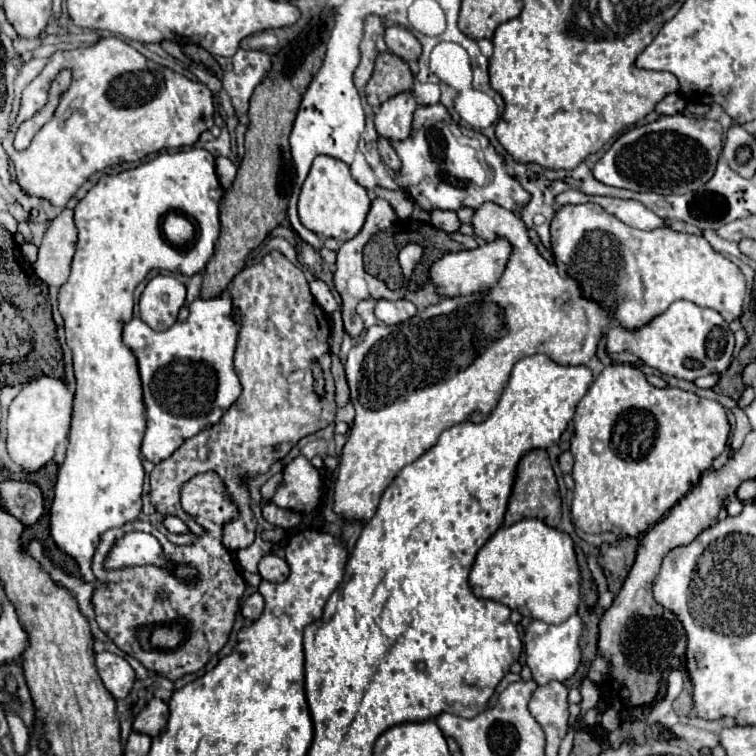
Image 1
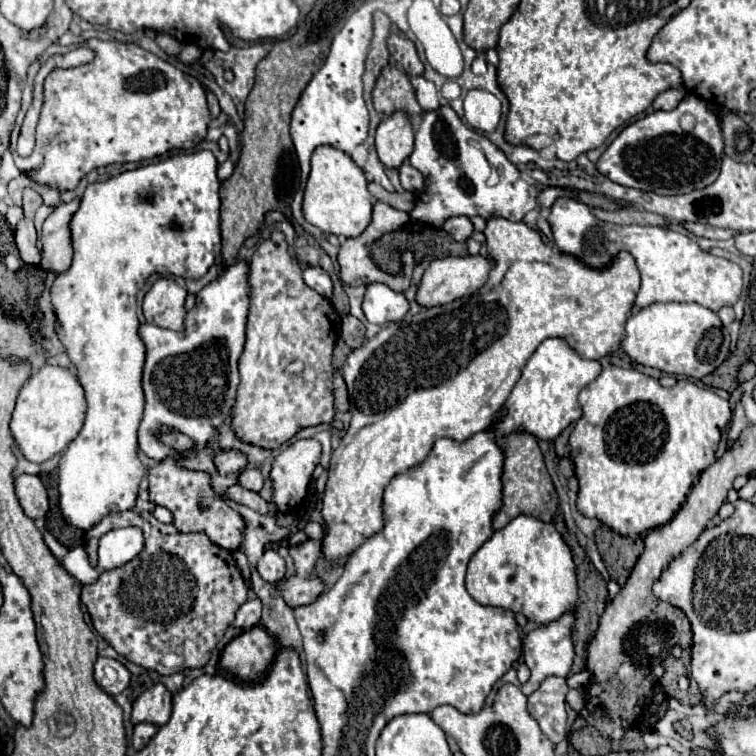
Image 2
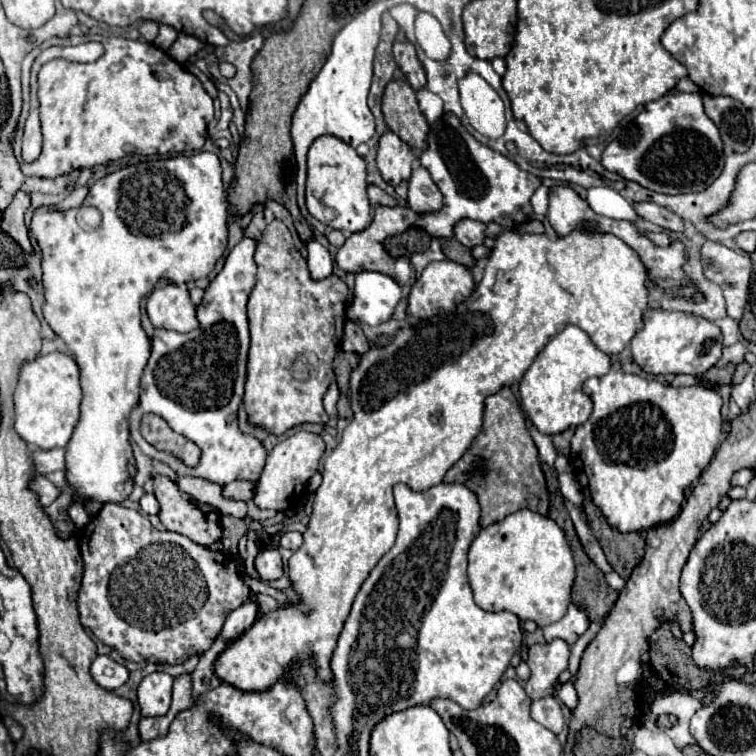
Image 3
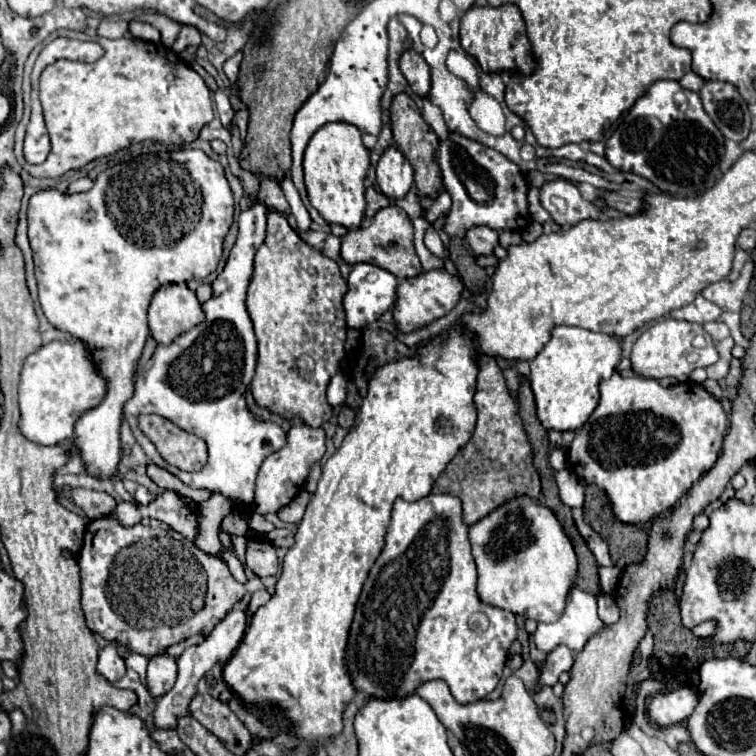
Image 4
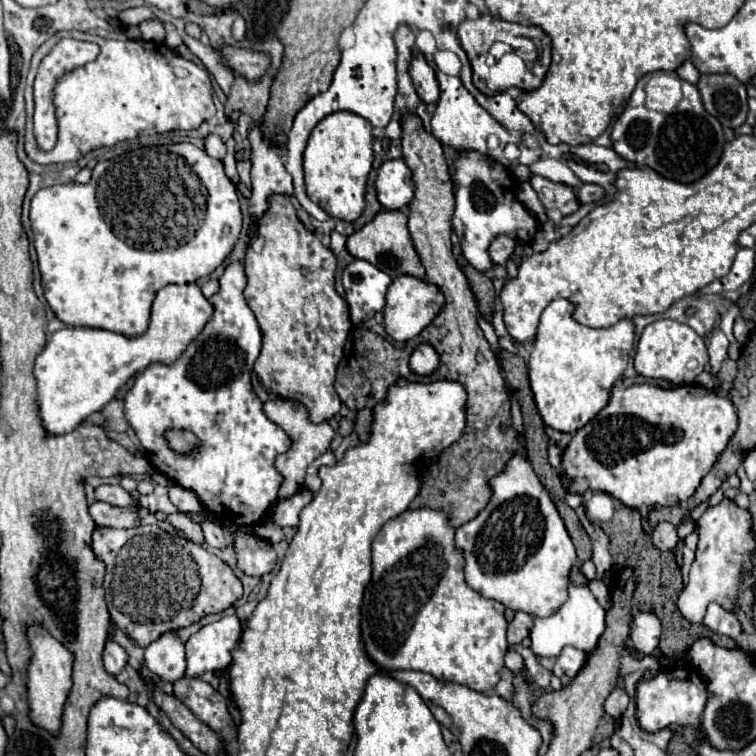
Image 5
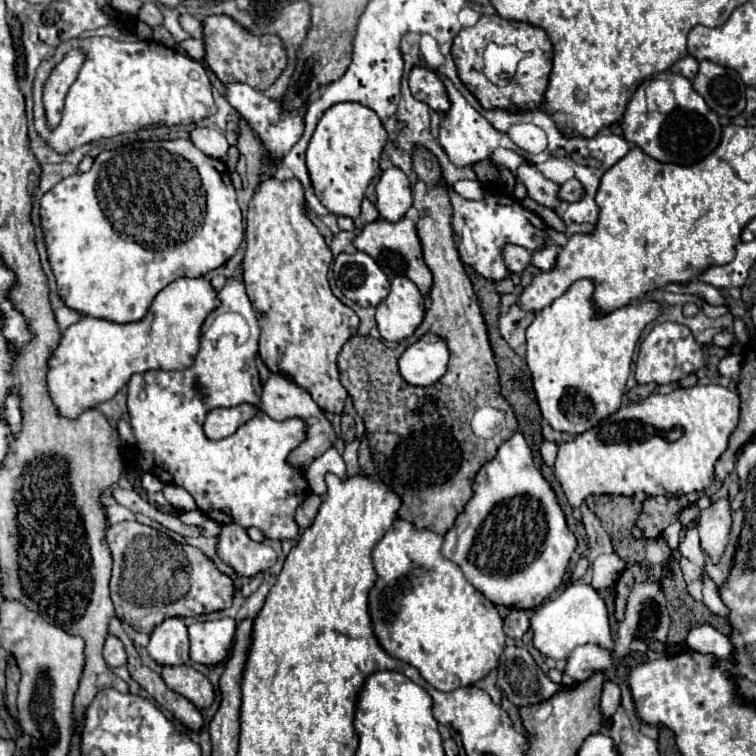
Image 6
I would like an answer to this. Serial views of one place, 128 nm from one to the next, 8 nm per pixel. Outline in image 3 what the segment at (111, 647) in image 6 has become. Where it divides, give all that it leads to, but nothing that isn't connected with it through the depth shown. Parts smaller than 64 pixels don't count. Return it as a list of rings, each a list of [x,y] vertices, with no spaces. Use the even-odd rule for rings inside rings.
[[[96,656],[92,662],[92,678],[106,690],[116,690],[128,680],[128,670],[110,656]]]

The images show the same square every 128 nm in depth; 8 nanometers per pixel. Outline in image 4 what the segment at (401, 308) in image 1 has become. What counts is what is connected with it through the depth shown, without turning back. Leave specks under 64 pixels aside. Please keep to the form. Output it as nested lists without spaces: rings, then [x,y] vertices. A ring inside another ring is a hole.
[[[356,264],[348,276],[348,292],[344,296],[346,324],[360,330],[376,322],[396,300],[398,280],[374,264]]]

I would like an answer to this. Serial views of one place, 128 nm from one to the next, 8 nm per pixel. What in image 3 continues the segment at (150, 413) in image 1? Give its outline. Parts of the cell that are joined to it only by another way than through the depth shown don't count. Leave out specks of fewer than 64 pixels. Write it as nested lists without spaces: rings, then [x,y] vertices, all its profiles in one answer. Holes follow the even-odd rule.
[[[244,236],[230,250],[222,272],[210,282],[202,304],[196,308],[200,320],[198,330],[180,334],[158,328],[154,332],[152,356],[140,382],[140,402],[130,412],[130,434],[134,434],[136,444],[148,458],[168,464],[178,476],[196,476],[224,486],[232,480],[256,482],[264,468],[268,450],[258,438],[240,432],[236,414],[240,402],[234,402],[234,384],[246,382],[250,348],[246,302],[256,280],[256,244],[254,238]],[[148,412],[162,416],[174,432],[180,432],[202,448],[202,458],[196,468],[174,462],[166,452],[146,448],[148,444],[142,440],[138,426],[142,414]]]

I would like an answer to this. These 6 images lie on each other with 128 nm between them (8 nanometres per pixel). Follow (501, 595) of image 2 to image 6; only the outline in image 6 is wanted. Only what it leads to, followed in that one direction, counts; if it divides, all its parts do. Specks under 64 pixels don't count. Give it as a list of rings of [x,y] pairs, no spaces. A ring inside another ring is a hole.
[[[516,432],[506,440],[498,448],[496,456],[480,468],[472,482],[472,492],[472,498],[444,536],[442,556],[458,564],[464,578],[490,602],[522,610],[540,606],[560,586],[576,548],[576,536],[566,524],[554,490],[534,466],[532,452],[522,432]],[[494,508],[496,522],[492,514]],[[478,530],[480,554],[474,554],[472,548],[478,540]]]

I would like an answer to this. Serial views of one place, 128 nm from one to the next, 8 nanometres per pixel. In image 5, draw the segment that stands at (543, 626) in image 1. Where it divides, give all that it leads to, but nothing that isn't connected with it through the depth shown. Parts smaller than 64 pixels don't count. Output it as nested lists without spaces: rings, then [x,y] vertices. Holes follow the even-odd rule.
[[[568,646],[568,648],[564,648],[562,652],[560,652],[560,656],[556,658],[556,664],[554,664],[554,674],[560,678],[562,674],[566,674],[568,678],[574,678],[582,668],[584,668],[584,664],[586,664],[586,660],[588,660],[588,654],[586,652],[580,652],[578,648],[572,648],[572,646]]]

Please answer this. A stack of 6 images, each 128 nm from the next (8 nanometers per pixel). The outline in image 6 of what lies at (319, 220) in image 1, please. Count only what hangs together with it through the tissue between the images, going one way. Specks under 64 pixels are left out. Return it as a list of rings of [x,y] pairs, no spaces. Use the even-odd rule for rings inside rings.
[[[340,102],[322,114],[306,150],[306,164],[316,196],[332,214],[350,218],[360,214],[364,192],[370,180],[380,172],[384,140],[388,140],[388,132],[382,120],[372,108],[364,108],[364,104]]]

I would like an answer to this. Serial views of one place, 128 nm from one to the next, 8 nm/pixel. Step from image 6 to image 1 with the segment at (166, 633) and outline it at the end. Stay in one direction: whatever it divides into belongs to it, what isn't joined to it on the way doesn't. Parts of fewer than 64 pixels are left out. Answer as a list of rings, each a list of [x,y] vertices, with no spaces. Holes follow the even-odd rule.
[[[152,698],[146,708],[134,718],[134,730],[148,734],[148,736],[156,736],[168,722],[168,704],[160,698]]]

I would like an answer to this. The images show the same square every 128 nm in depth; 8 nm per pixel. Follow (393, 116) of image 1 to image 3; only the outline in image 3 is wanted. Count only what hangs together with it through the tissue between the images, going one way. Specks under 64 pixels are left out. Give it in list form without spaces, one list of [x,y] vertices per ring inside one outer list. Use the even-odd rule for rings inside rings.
[[[386,132],[380,138],[378,146],[378,170],[382,178],[390,186],[398,186],[400,182],[408,180],[412,174],[412,162],[414,162],[414,152],[408,144],[404,144],[394,132]]]

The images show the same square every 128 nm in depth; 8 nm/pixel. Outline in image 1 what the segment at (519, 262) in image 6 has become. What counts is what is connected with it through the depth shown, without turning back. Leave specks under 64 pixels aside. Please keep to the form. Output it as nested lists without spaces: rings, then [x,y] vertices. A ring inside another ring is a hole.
[[[434,210],[430,214],[430,222],[432,226],[448,232],[448,234],[454,234],[454,232],[460,232],[460,220],[458,220],[458,214],[456,212],[448,212],[448,210]]]

